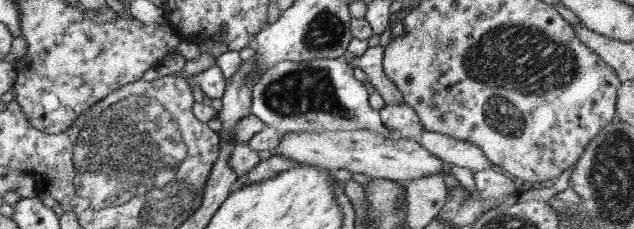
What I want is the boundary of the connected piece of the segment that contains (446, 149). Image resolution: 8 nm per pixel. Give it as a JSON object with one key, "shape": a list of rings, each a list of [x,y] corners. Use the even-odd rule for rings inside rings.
{"shape":[[[426,129],[418,140],[432,155],[441,159],[449,167],[458,165],[460,167],[468,167],[470,171],[479,172],[492,166],[483,151],[470,142],[457,140]]]}

